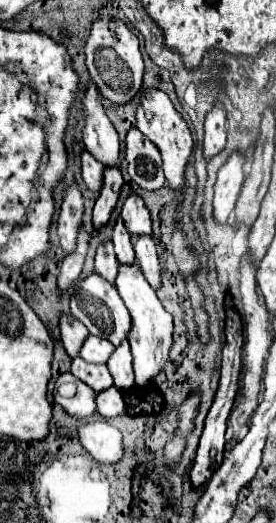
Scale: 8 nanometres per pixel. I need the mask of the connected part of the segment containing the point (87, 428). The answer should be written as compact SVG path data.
M86 422L80 426L82 446L100 464L118 464L124 456L122 432L108 422Z

